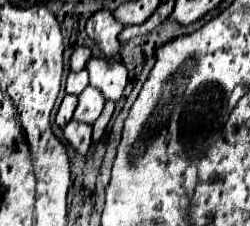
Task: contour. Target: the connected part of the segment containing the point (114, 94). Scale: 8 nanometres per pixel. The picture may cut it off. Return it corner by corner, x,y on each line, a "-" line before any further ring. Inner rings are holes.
90,58
86,64
90,72
90,86
98,88
106,100
118,102
128,82
128,70
118,60
108,58

